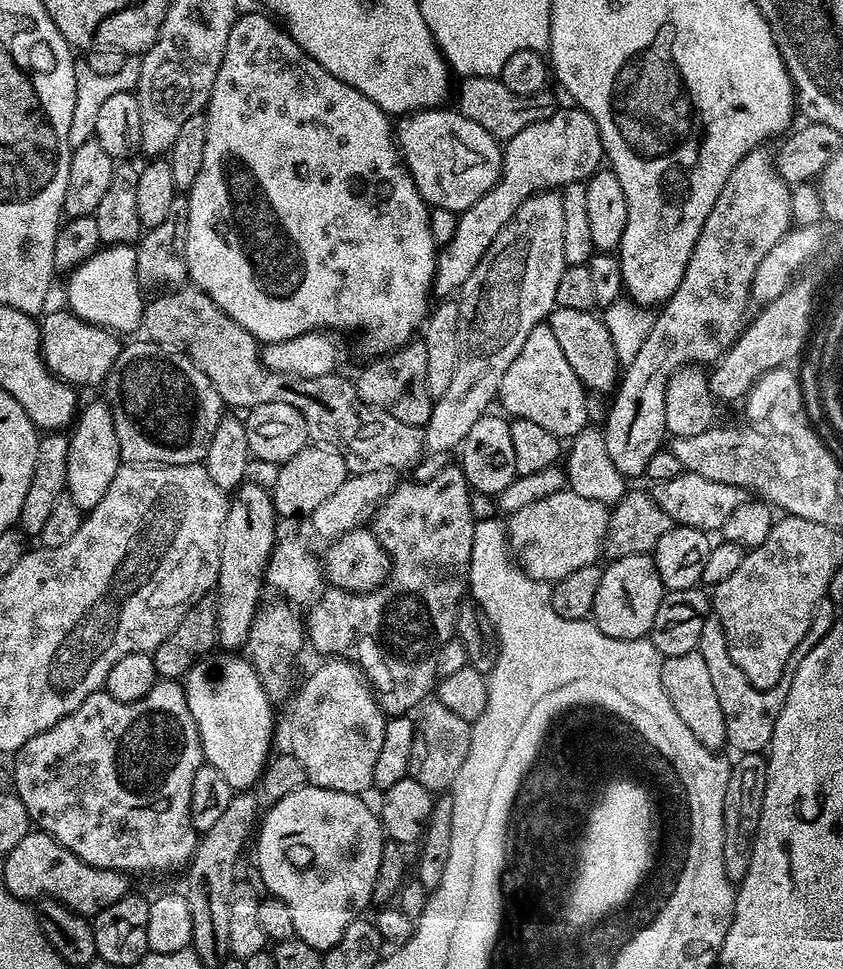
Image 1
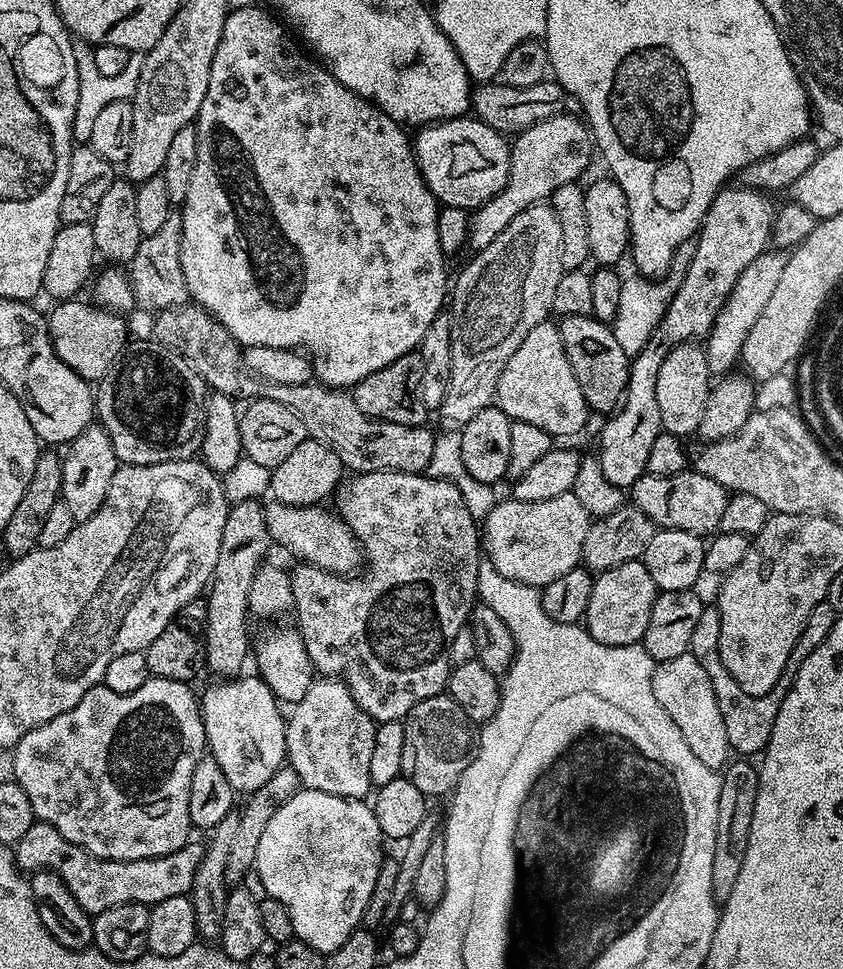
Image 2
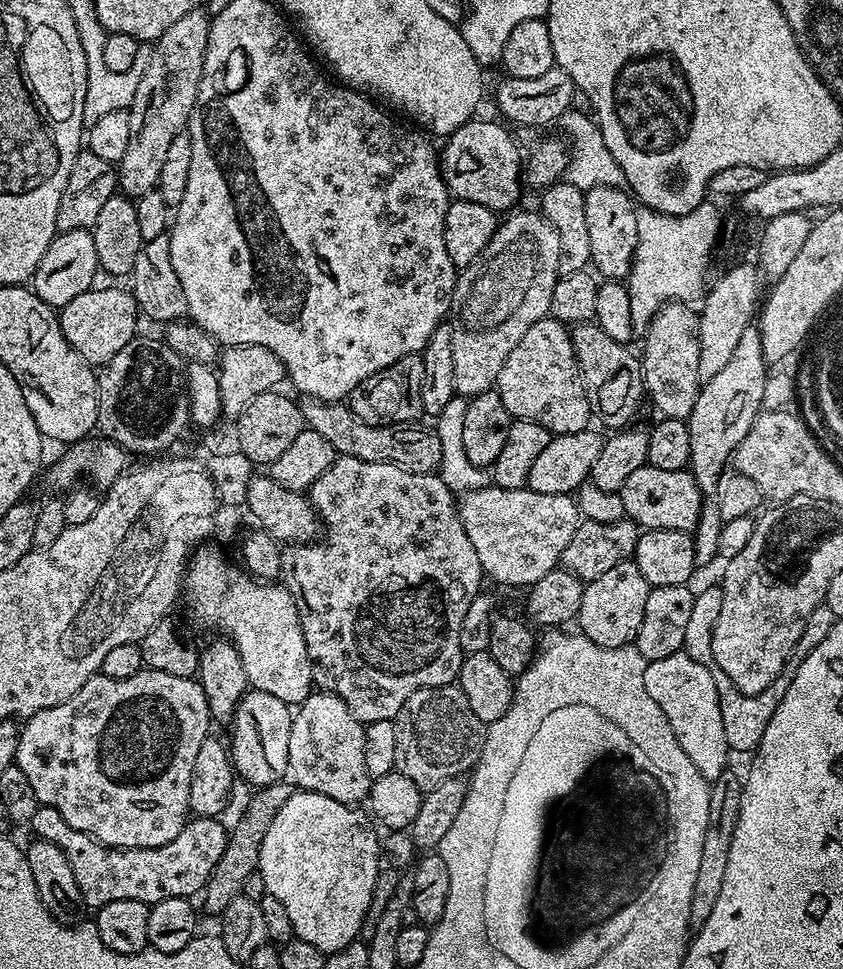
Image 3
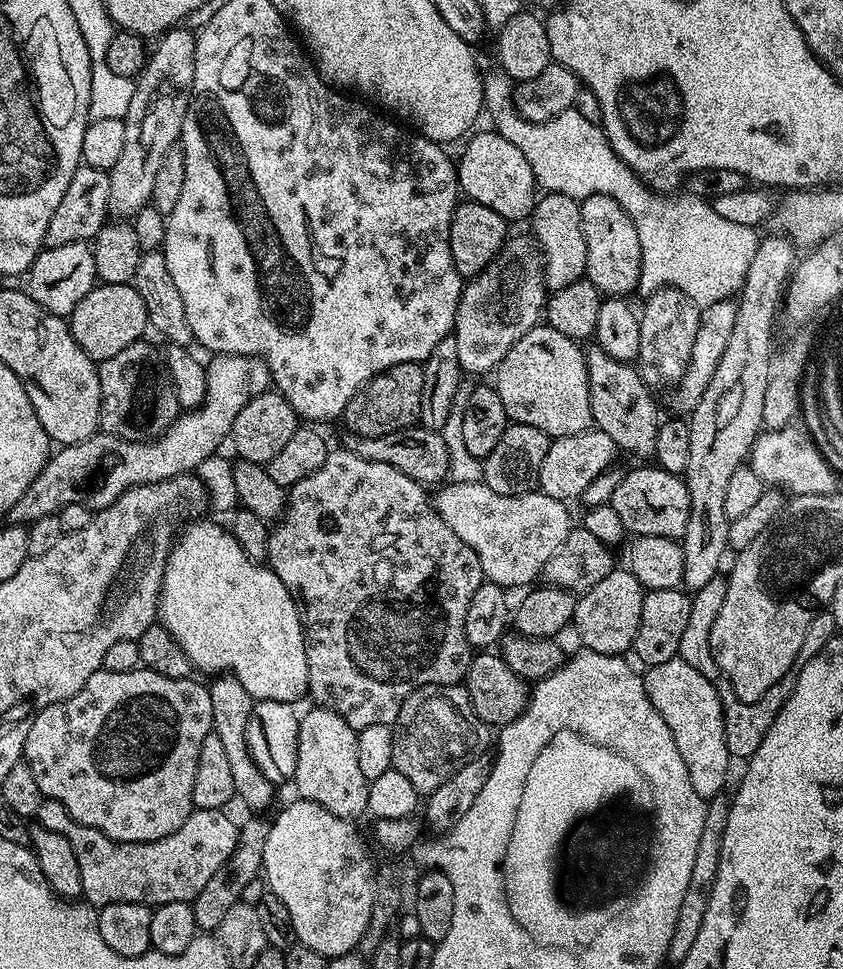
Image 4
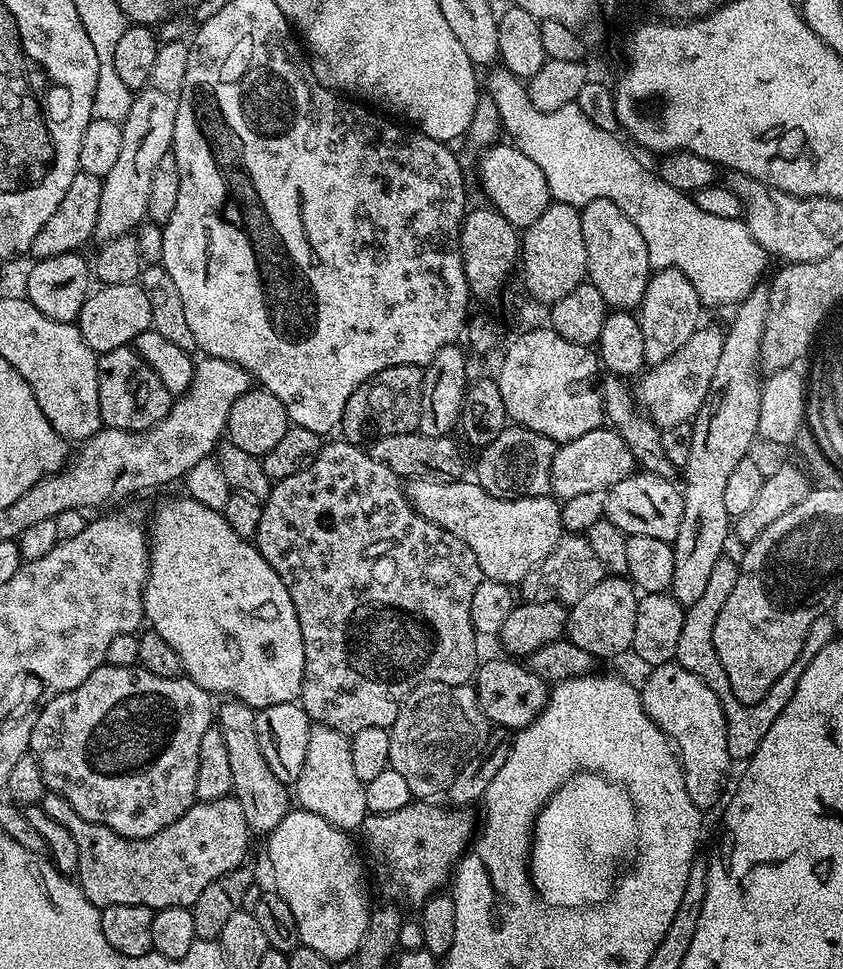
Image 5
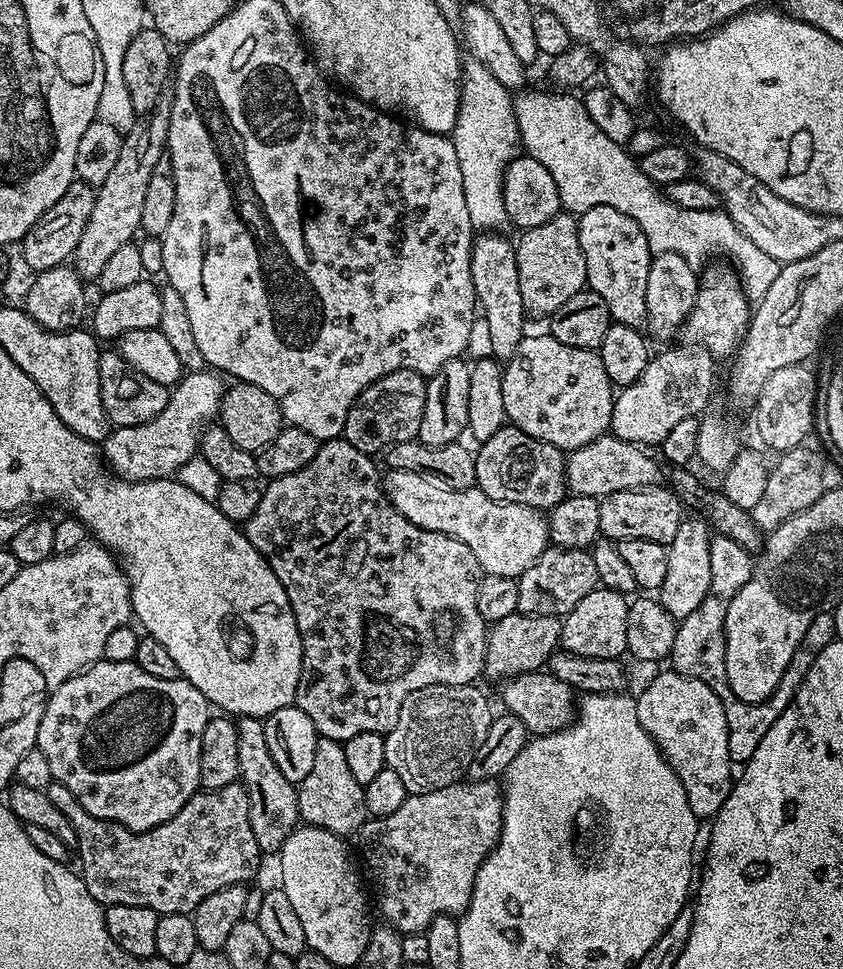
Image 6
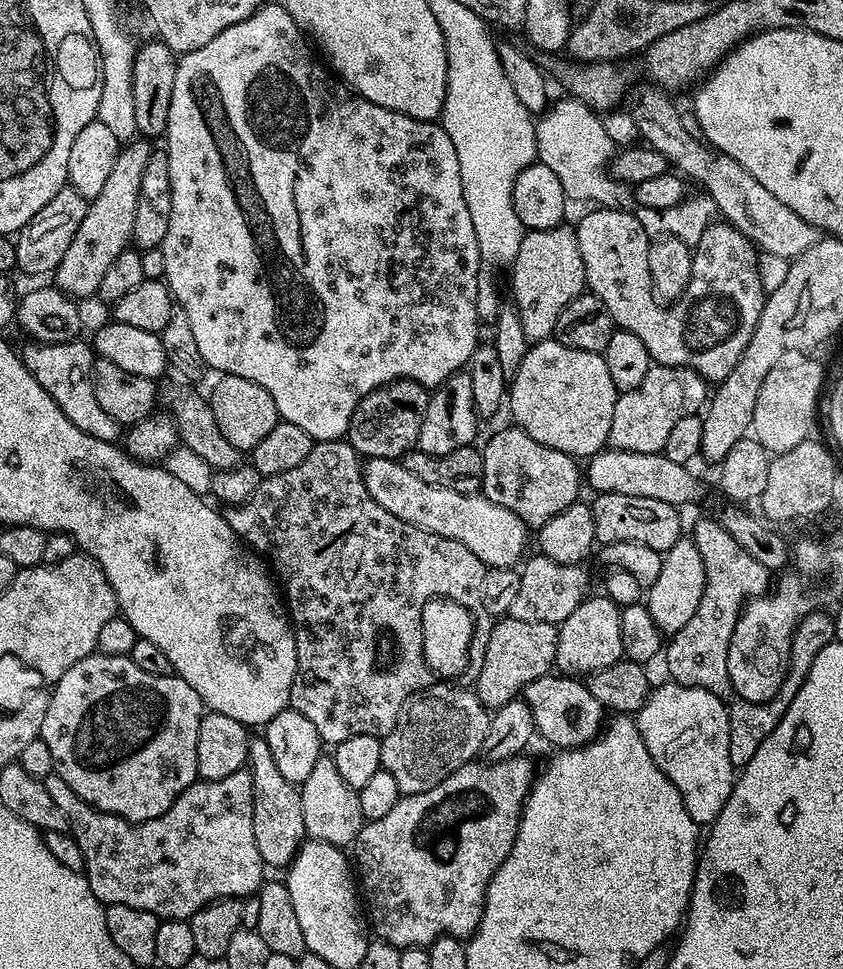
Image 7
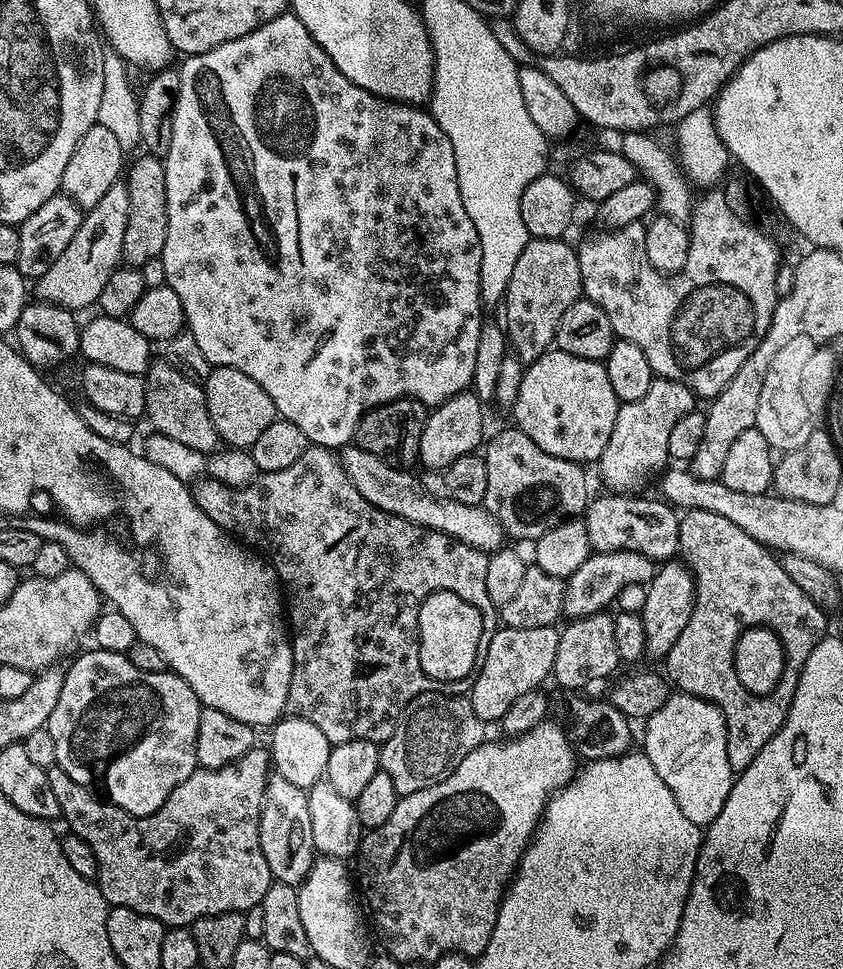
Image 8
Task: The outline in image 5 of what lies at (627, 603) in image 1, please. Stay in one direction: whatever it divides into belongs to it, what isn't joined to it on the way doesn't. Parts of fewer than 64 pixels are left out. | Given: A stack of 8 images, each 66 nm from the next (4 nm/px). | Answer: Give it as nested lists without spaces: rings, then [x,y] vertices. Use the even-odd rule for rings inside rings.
[[[620,574],[605,575],[604,580],[598,582],[594,590],[590,590],[590,594],[578,598],[578,602],[571,605],[566,629],[567,639],[588,651],[593,658],[620,656],[624,651],[627,653],[634,638],[637,599],[631,579]]]

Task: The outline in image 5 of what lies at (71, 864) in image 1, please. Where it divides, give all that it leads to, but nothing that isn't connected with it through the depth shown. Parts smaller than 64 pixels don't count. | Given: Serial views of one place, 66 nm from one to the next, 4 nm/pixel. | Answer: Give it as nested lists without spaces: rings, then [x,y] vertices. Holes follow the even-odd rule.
[[[45,791],[39,805],[46,810],[46,814],[50,814],[50,818],[70,830],[74,843],[78,845],[78,883],[86,898],[90,898],[92,905],[101,910],[115,904],[146,906],[153,910],[190,906],[198,902],[198,894],[202,894],[202,890],[206,890],[214,878],[222,878],[222,874],[241,867],[247,861],[244,859],[248,856],[250,833],[246,826],[246,814],[242,814],[242,806],[236,801],[235,795],[192,804],[182,818],[170,822],[170,826],[158,830],[158,834],[147,836],[145,840],[127,840],[110,830],[110,826],[82,818],[82,814],[74,811],[70,802],[66,802],[66,798],[57,792]]]

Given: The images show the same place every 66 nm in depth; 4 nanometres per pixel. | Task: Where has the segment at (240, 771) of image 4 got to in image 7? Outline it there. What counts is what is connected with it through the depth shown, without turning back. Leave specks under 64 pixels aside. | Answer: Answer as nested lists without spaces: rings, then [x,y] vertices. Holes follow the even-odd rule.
[[[256,734],[248,742],[247,772],[252,776],[254,798],[254,842],[258,842],[258,854],[262,854],[265,865],[269,869],[287,869],[306,839],[304,819],[302,818],[302,802],[297,785],[282,778],[282,770],[274,762],[274,754],[270,754],[270,746],[263,735]]]

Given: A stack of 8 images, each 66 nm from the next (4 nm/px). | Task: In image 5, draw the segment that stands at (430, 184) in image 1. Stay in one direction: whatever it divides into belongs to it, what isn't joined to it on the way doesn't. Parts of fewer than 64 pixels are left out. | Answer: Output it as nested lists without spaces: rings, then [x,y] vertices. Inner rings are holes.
[[[496,142],[483,154],[485,156],[480,160],[480,184],[484,187],[485,194],[488,195],[487,203],[500,212],[502,218],[506,218],[506,222],[510,222],[518,230],[528,228],[541,216],[542,210],[546,210],[548,205],[553,203],[542,170],[538,170],[537,164],[530,158],[526,158],[526,154],[522,154],[522,150],[518,150],[511,142]]]

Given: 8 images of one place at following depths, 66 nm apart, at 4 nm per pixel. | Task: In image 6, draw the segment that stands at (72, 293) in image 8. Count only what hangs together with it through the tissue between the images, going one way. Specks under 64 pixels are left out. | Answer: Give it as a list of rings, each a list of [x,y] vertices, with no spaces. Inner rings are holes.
[[[157,107],[156,111],[147,113],[143,118],[137,119],[136,125],[129,132],[123,133],[122,150],[118,154],[116,165],[110,170],[106,182],[96,188],[96,201],[94,210],[90,210],[90,219],[86,222],[86,230],[82,230],[82,238],[78,238],[76,253],[71,263],[76,272],[85,281],[95,281],[102,274],[107,260],[122,246],[133,243],[135,232],[141,231],[142,206],[146,203],[146,186],[150,186],[152,173],[156,171],[158,162],[165,159],[168,146],[168,108]]]

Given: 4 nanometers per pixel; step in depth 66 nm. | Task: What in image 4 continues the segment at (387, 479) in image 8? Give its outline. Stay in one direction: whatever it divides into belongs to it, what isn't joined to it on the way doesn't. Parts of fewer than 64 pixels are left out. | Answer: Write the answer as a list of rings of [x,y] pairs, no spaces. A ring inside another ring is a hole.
[[[482,482],[452,483],[445,483],[434,496],[436,513],[478,554],[485,581],[499,584],[505,590],[531,585],[531,580],[543,573],[546,562],[558,554],[558,546],[566,542],[566,534],[574,527],[574,521],[568,517],[569,505],[548,497],[541,490],[503,496],[494,494],[494,490]]]

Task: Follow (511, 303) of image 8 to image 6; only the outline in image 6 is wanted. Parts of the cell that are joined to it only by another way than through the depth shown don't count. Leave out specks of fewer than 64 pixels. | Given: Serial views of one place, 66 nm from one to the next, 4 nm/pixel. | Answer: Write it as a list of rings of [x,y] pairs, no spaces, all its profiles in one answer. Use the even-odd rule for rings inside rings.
[[[561,210],[542,226],[523,229],[515,241],[518,262],[518,290],[522,290],[524,311],[529,317],[551,316],[574,294],[585,291],[588,283],[586,258],[578,242],[579,219],[567,210]]]

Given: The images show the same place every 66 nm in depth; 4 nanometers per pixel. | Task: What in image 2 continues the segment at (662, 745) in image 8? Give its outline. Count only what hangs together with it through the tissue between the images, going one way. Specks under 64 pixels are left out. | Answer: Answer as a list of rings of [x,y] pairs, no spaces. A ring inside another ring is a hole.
[[[691,651],[682,653],[678,658],[659,661],[652,671],[652,689],[658,706],[674,718],[674,726],[682,730],[686,746],[698,759],[711,768],[720,770],[729,763],[730,749],[726,738],[726,722],[722,722],[722,710],[718,710],[718,698],[714,698],[714,686],[706,678],[706,670],[698,663]]]

